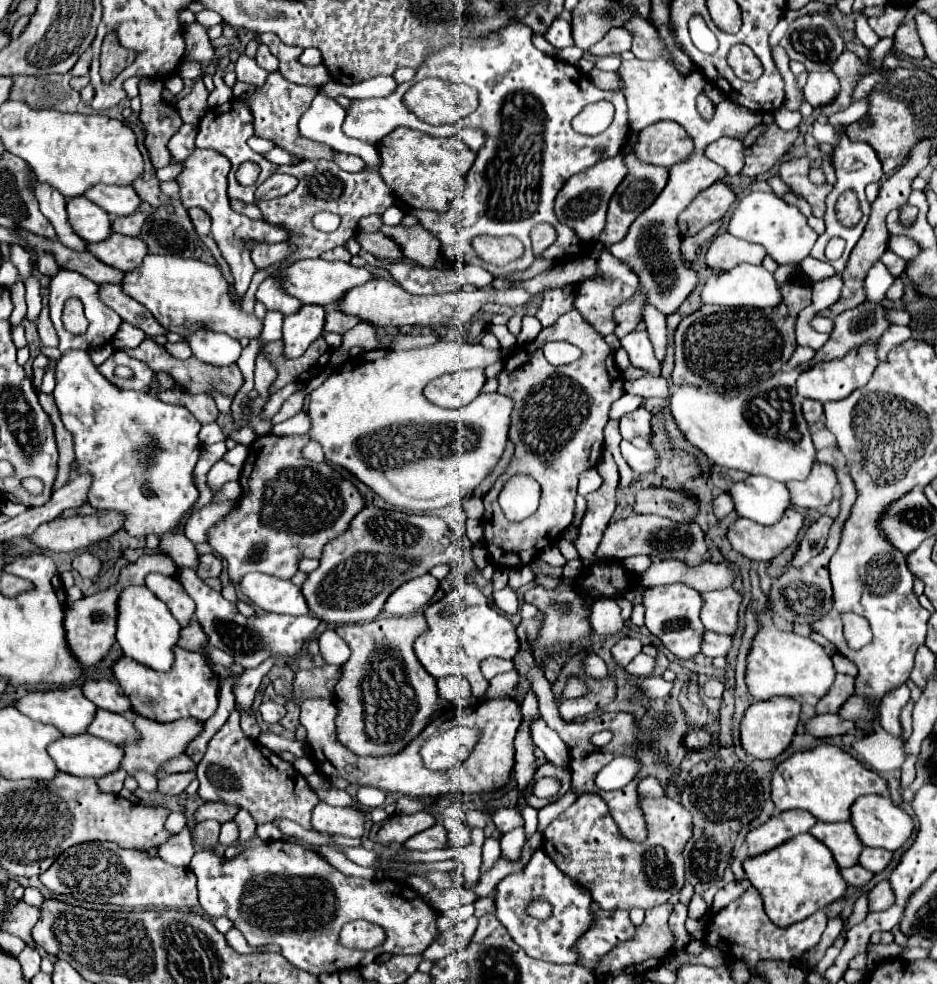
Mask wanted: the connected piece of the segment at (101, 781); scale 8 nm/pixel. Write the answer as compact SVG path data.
M120 768L116 774L110 774L110 776L104 776L104 778L98 778L96 784L102 792L108 792L108 794L118 794L122 790L122 784L124 784L124 778L126 778L126 772Z

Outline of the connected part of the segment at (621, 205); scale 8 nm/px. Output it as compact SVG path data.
M630 152L626 156L626 166L628 166L628 176L622 180L622 184L616 188L616 192L610 200L608 222L606 222L606 228L600 234L600 242L604 242L606 246L610 246L614 242L620 242L626 236L626 232L628 232L630 224L636 220L636 216L640 216L658 198L658 194L662 192L662 188L668 182L668 170L666 168L650 166L646 162L638 162L638 158L634 158L634 152Z

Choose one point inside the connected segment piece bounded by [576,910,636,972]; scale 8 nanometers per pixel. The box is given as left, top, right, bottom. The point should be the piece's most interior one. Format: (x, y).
(610, 928)

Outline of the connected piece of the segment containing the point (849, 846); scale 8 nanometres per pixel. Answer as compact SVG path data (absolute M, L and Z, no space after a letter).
M818 822L814 828L810 828L810 834L824 842L838 862L840 868L850 868L858 864L862 842L858 834L854 834L854 826L850 822L836 822L836 824L824 824Z

